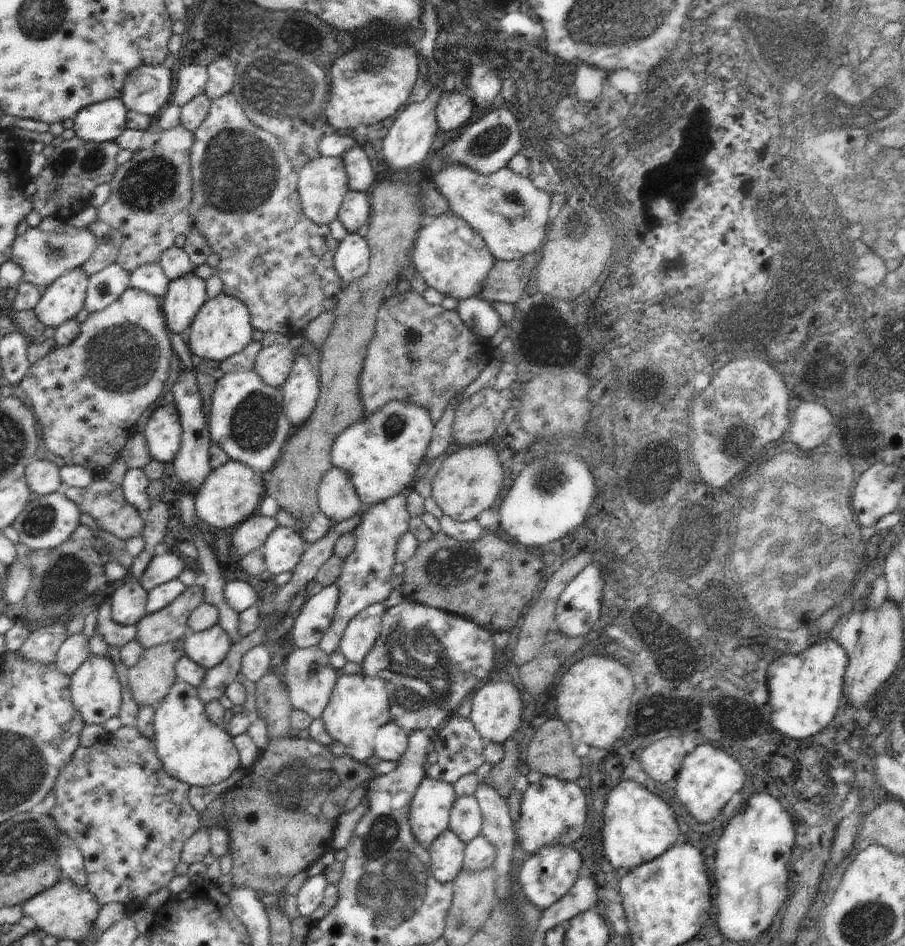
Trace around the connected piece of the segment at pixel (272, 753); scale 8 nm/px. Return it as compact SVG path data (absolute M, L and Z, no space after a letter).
M271 670L266 673L256 684L255 698L257 704L256 715L267 724L269 744L262 750L258 762L247 769L244 776L231 787L225 796L218 796L201 814L201 828L209 828L212 825L223 826L229 834L229 852L233 854L233 887L253 888L262 898L266 894L281 895L286 884L300 874L302 870L308 870L309 866L320 860L324 854L333 849L332 839L335 833L337 820L344 813L344 805L350 795L360 786L368 784L379 775L366 763L358 762L348 755L334 758L334 768L330 761L322 754L312 754L320 748L318 741L302 739L290 733L288 717L294 710L290 697L284 684Z

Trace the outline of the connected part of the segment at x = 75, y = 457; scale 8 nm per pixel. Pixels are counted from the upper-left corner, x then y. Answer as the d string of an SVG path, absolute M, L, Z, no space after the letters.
M129 287L106 308L89 313L72 344L55 346L27 370L20 386L37 420L40 441L66 465L82 465L102 478L134 433L138 418L160 396L174 352L161 305L157 296Z

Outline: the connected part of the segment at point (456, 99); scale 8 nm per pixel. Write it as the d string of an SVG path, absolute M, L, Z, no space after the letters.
M449 89L439 100L435 108L437 128L448 132L454 128L461 128L470 120L475 102L467 96L463 96L458 90Z

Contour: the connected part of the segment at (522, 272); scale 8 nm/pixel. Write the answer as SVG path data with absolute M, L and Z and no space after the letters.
M541 248L522 258L511 261L496 261L487 276L484 290L478 298L486 302L516 304L521 292L534 275L534 268L541 259Z

